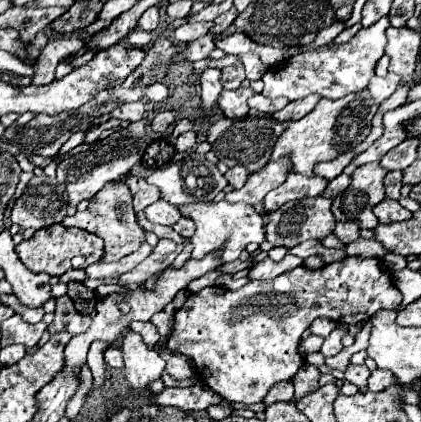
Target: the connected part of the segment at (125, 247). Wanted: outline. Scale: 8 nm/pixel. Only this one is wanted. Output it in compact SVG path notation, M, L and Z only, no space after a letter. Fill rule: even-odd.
M121 176L119 180L113 180L111 184L105 184L101 188L101 192L89 200L87 210L77 212L75 216L67 216L63 220L63 224L83 228L83 230L93 232L99 238L103 238L105 240L105 256L103 256L105 260L121 260L123 256L135 252L141 242L145 242L145 232L135 218L133 194L131 194L129 186L125 184L125 176Z

